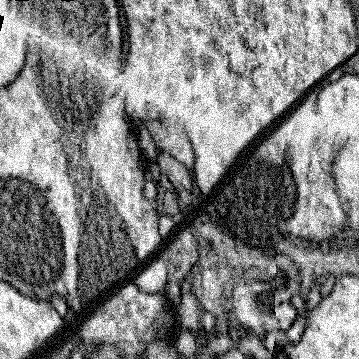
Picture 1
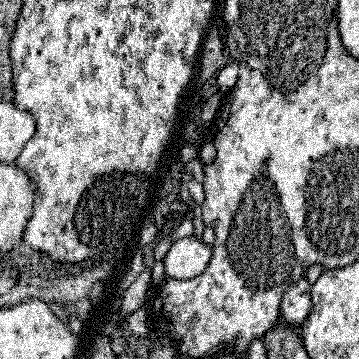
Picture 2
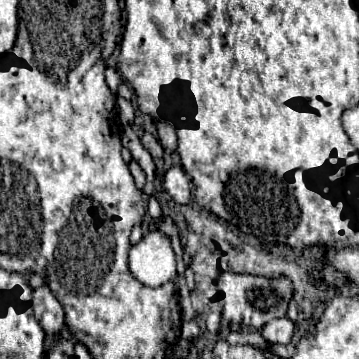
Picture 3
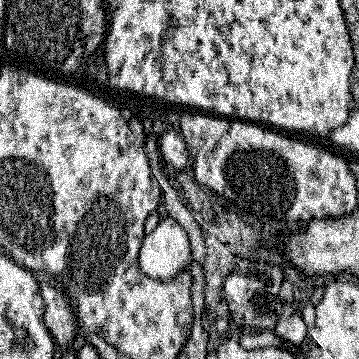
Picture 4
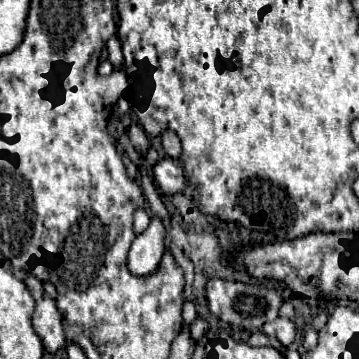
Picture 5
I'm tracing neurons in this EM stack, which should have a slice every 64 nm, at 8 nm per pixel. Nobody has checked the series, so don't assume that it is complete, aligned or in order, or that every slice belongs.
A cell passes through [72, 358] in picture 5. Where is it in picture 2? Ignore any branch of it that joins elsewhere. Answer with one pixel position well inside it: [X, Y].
[257, 352]

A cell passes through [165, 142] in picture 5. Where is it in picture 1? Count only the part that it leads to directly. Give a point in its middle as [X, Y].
[172, 140]

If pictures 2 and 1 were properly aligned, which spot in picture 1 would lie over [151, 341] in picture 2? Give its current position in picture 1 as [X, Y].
[175, 358]

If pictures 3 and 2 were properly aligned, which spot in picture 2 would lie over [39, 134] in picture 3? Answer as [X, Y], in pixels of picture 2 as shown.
[300, 127]

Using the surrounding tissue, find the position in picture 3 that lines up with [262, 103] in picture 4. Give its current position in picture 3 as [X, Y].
[276, 97]

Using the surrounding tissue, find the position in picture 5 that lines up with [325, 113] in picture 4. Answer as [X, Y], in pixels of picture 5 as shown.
[342, 100]

